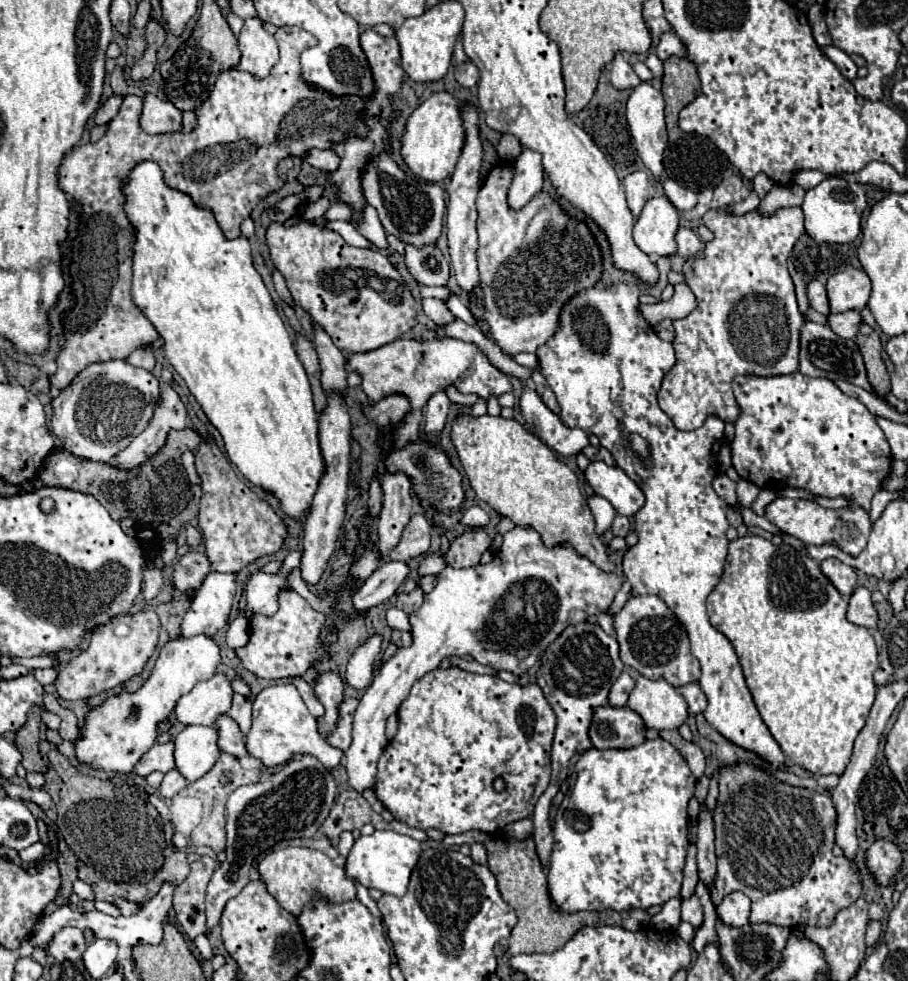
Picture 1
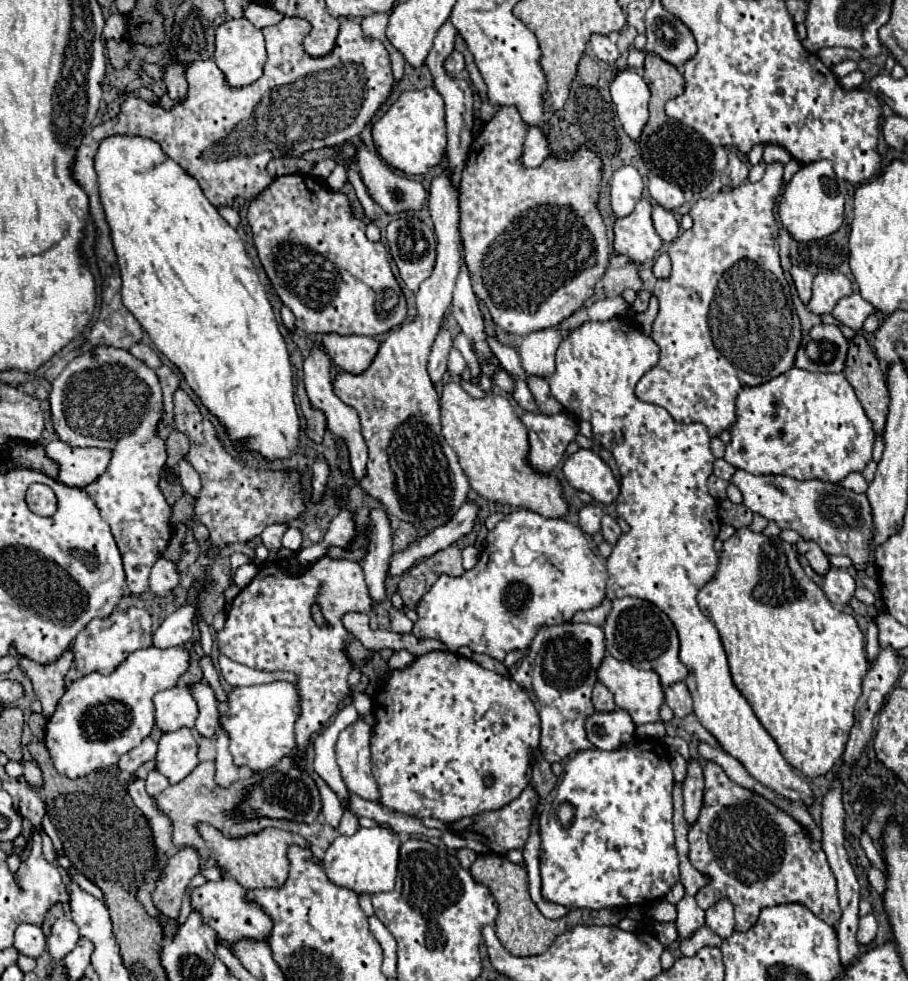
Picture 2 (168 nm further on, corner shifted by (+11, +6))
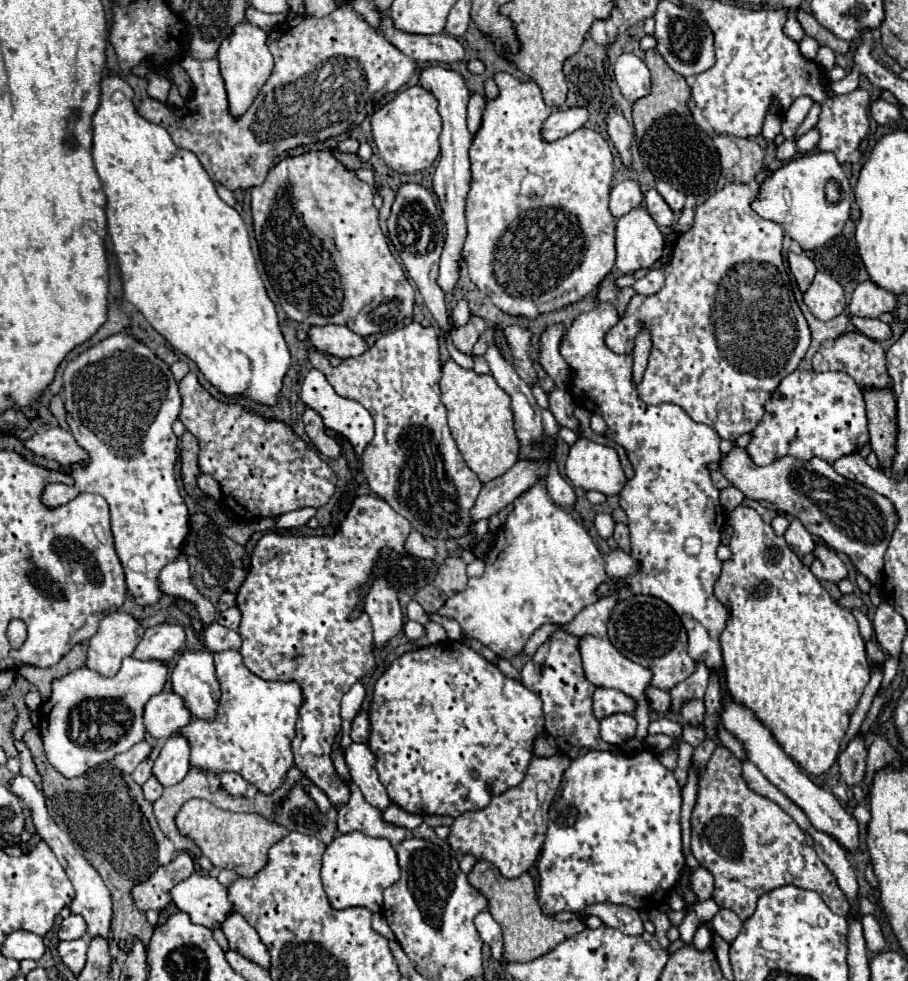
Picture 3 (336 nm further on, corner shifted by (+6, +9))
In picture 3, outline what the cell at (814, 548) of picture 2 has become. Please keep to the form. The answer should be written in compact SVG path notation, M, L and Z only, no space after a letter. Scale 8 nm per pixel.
M792 519L792 521L790 521L790 527L788 527L788 531L786 531L784 537L786 537L788 545L792 547L792 551L794 551L798 557L812 553L814 547L816 547L814 537L804 529L804 525L802 525L798 519Z

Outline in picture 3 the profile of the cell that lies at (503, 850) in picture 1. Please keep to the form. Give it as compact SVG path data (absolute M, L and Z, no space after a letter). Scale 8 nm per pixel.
M478 861L468 873L468 881L488 899L488 911L500 923L504 931L504 957L506 961L532 961L546 955L564 939L580 933L586 923L582 919L572 919L568 923L558 923L552 917L544 915L534 893L534 881L528 873L522 873L516 879L506 879L492 867L488 861Z

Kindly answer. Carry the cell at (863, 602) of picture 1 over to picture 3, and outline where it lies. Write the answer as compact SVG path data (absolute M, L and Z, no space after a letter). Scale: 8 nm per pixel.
M816 545L814 549L816 561L810 565L810 571L820 579L820 581L832 581L832 583L840 583L842 579L848 577L848 569L846 565L836 557L834 551L830 551L824 545Z

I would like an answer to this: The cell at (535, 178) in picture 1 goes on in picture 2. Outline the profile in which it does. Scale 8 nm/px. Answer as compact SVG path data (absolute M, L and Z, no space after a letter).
M533 126L529 132L527 132L527 138L525 138L525 146L523 146L523 164L525 166L539 166L547 156L549 156L551 148L549 148L549 138L547 134L539 128L539 126Z

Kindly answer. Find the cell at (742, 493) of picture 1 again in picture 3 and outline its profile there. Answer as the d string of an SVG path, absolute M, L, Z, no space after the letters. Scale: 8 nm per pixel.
M726 487L720 491L720 501L728 511L734 511L744 501L744 495L736 487Z

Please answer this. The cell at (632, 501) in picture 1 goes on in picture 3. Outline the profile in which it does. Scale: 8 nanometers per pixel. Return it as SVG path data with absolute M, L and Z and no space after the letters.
M580 437L568 453L566 475L574 487L618 495L626 483L618 453L612 447Z

